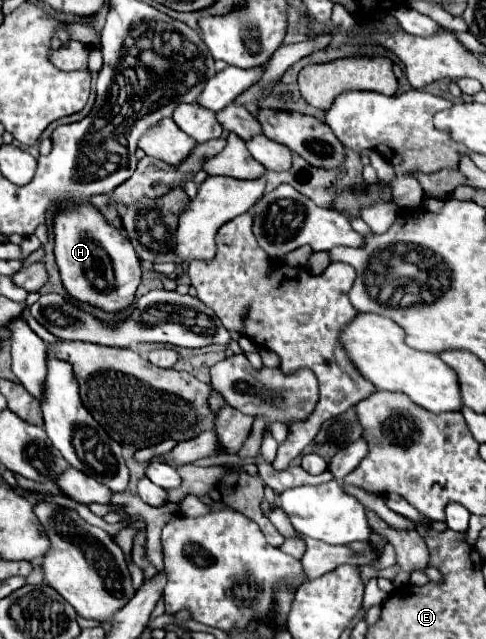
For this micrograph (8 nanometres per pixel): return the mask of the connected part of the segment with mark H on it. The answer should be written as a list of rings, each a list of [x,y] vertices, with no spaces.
[[[72,205],[54,215],[54,255],[66,291],[102,311],[122,311],[134,301],[142,267],[128,237],[124,237],[102,213],[90,205]]]

